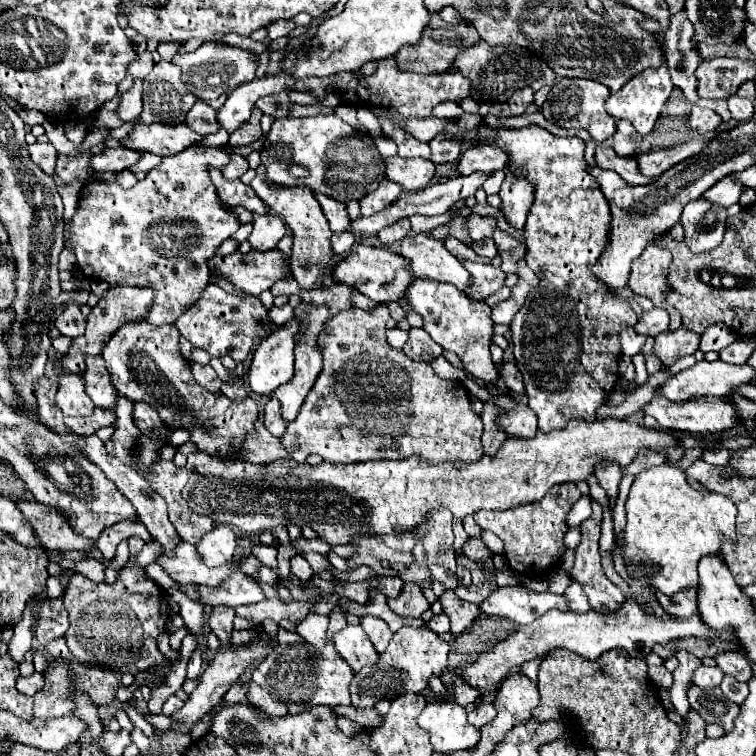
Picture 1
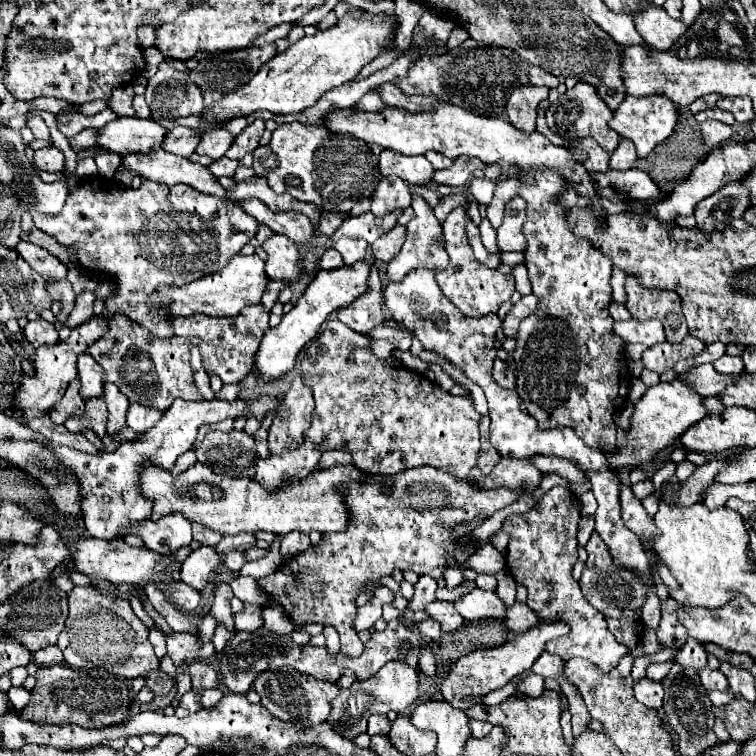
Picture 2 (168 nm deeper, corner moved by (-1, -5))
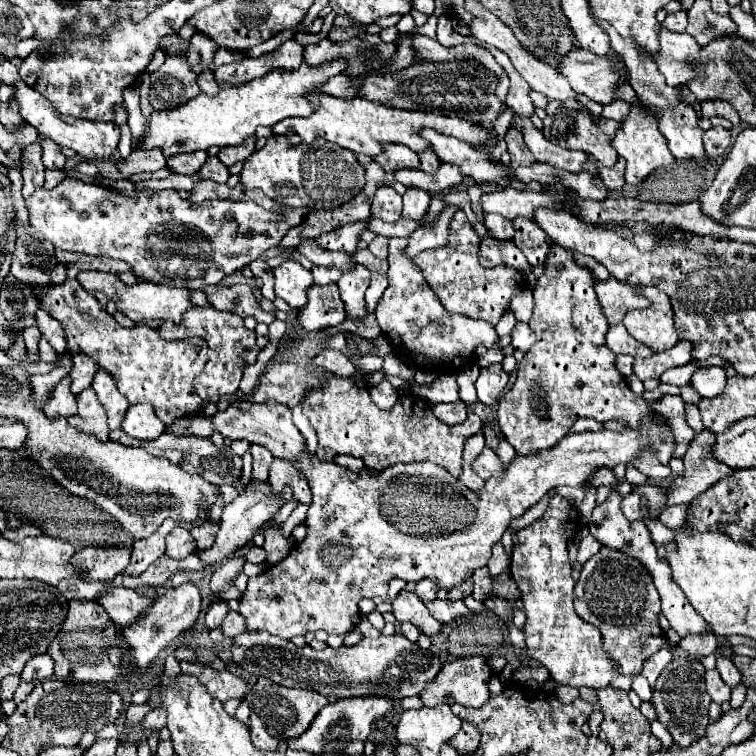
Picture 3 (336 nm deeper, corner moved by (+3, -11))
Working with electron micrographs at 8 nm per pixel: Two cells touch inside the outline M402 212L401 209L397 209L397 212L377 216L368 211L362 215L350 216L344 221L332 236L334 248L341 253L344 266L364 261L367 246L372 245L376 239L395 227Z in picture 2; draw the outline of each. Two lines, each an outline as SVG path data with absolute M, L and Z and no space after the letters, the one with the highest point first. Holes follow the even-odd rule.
M397 209L397 212L377 216L368 211L368 213L363 213L362 215L350 216L334 232L332 239L338 240L342 237L348 237L364 240L367 246L372 245L376 239L382 237L392 227L395 227L396 221L398 221L402 212L401 209Z
M342 237L333 239L334 248L341 253L344 266L352 266L366 259L367 243L364 240Z

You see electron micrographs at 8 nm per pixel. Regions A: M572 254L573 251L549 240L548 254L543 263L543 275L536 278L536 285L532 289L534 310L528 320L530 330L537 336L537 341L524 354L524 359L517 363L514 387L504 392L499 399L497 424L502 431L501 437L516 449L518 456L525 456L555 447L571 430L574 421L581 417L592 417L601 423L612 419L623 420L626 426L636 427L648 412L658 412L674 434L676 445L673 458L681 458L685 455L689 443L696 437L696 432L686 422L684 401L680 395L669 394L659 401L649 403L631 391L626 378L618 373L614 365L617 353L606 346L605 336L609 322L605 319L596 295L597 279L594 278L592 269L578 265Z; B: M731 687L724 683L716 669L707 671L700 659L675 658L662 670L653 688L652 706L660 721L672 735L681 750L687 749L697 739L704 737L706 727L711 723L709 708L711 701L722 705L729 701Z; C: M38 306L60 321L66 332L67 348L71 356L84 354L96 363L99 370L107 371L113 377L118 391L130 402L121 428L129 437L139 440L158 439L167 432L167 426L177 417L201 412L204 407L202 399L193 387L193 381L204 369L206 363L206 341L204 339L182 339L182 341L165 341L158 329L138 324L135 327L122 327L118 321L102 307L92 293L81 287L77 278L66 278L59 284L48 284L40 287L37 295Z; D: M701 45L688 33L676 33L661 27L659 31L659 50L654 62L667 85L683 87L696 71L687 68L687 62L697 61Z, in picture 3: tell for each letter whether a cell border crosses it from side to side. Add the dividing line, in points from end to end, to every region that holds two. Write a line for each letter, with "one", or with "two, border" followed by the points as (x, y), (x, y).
A: one
B: two, border (706, 670), (703, 675), (704, 685), (707, 694), (712, 700)
C: two, border (130, 405), (147, 402), (166, 426)
D: one

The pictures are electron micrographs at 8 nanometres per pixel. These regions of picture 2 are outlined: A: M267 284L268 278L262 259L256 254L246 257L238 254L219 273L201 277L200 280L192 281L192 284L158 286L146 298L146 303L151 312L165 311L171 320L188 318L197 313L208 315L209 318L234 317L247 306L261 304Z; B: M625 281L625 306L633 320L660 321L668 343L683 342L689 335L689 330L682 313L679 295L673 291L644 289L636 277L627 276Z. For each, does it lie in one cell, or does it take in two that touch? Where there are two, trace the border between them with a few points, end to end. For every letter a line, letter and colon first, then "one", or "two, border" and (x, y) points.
A: one
B: one

